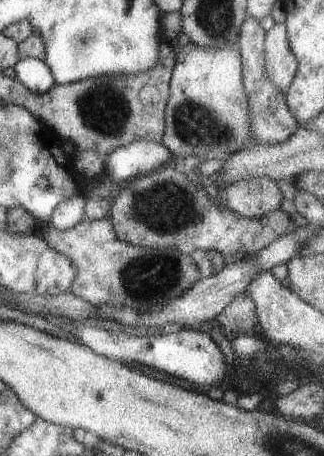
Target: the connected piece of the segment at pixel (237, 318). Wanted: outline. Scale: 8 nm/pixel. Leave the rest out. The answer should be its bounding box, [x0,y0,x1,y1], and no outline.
[214,291,258,333]

